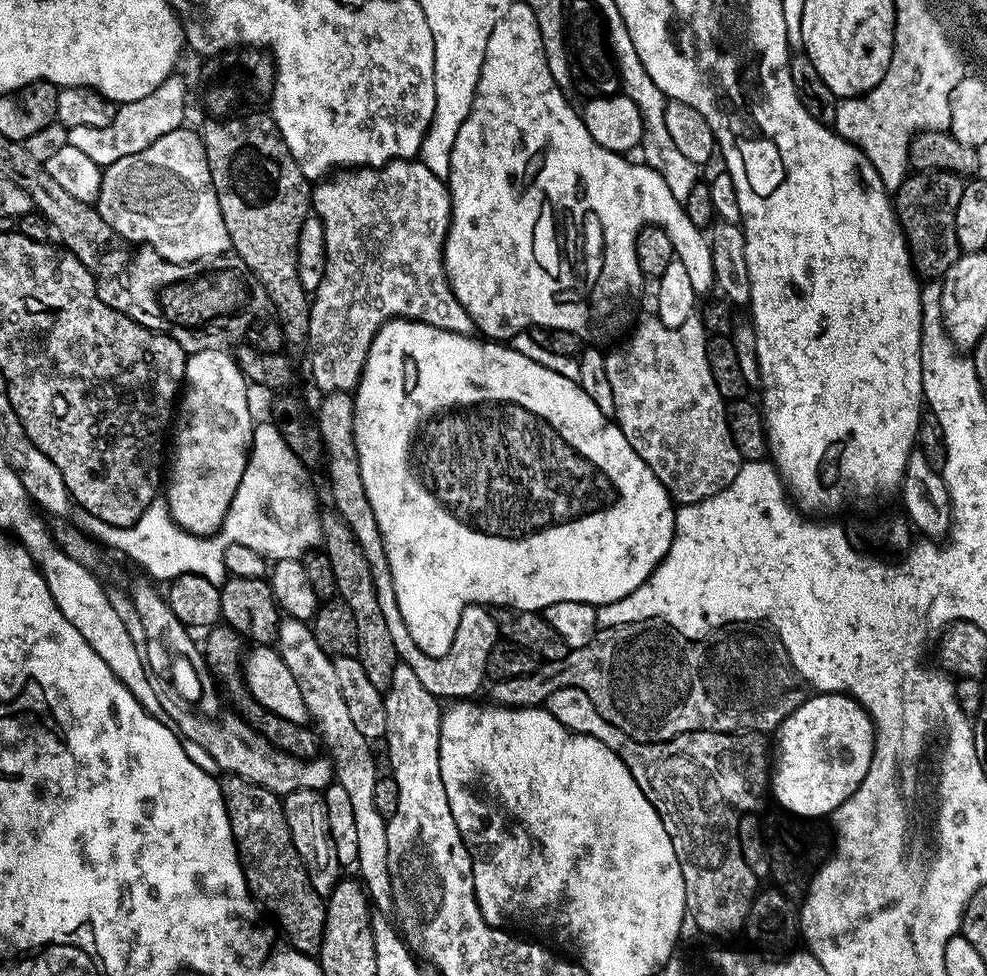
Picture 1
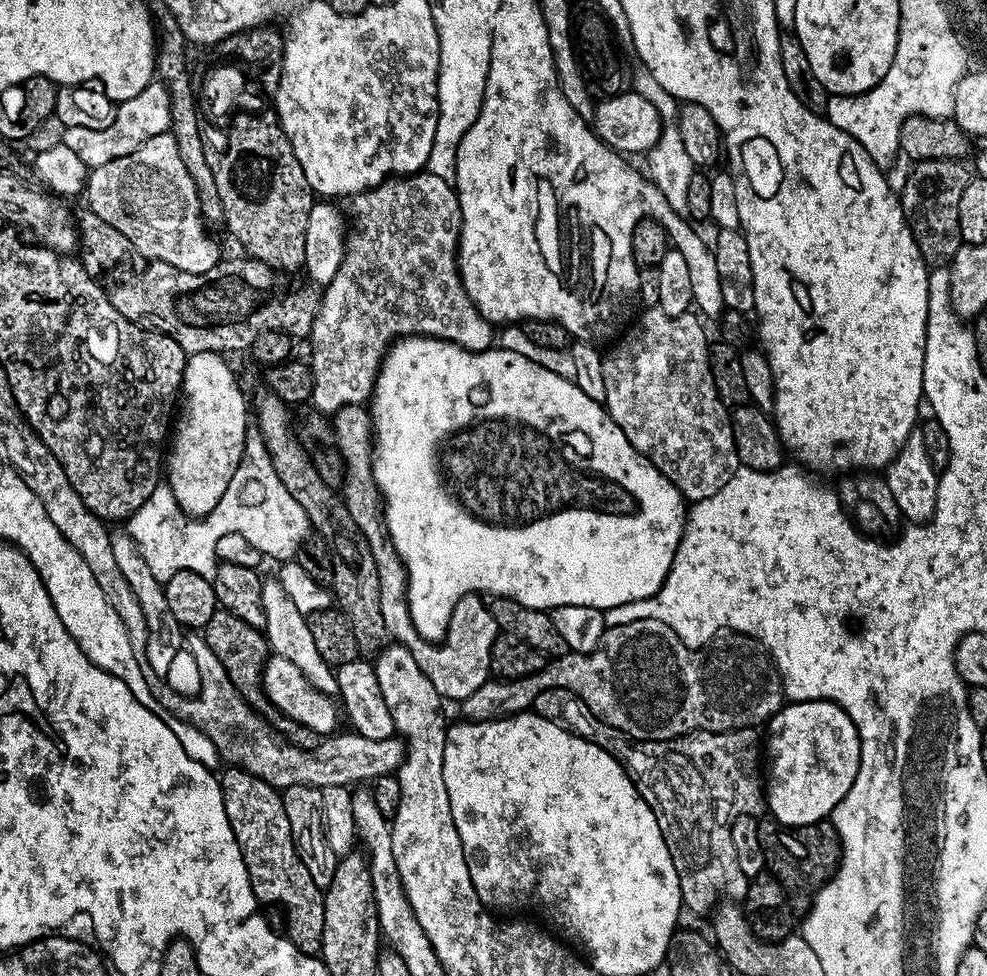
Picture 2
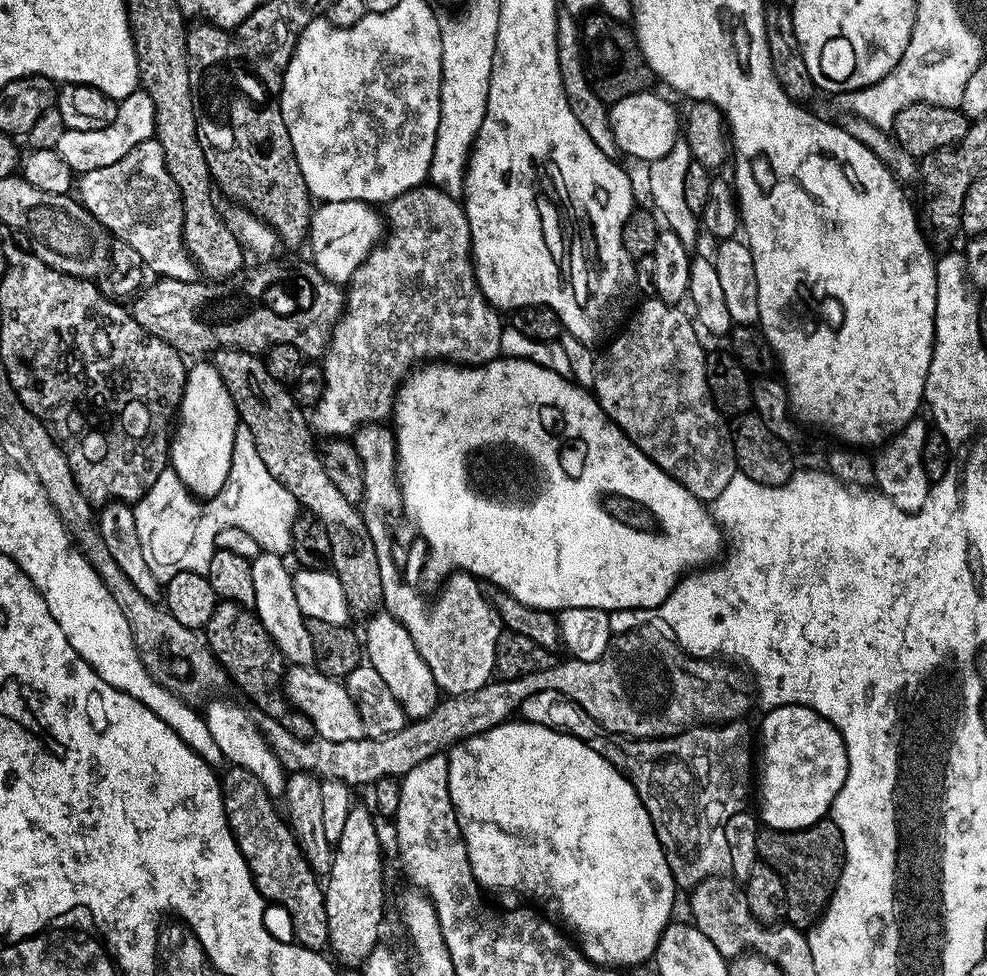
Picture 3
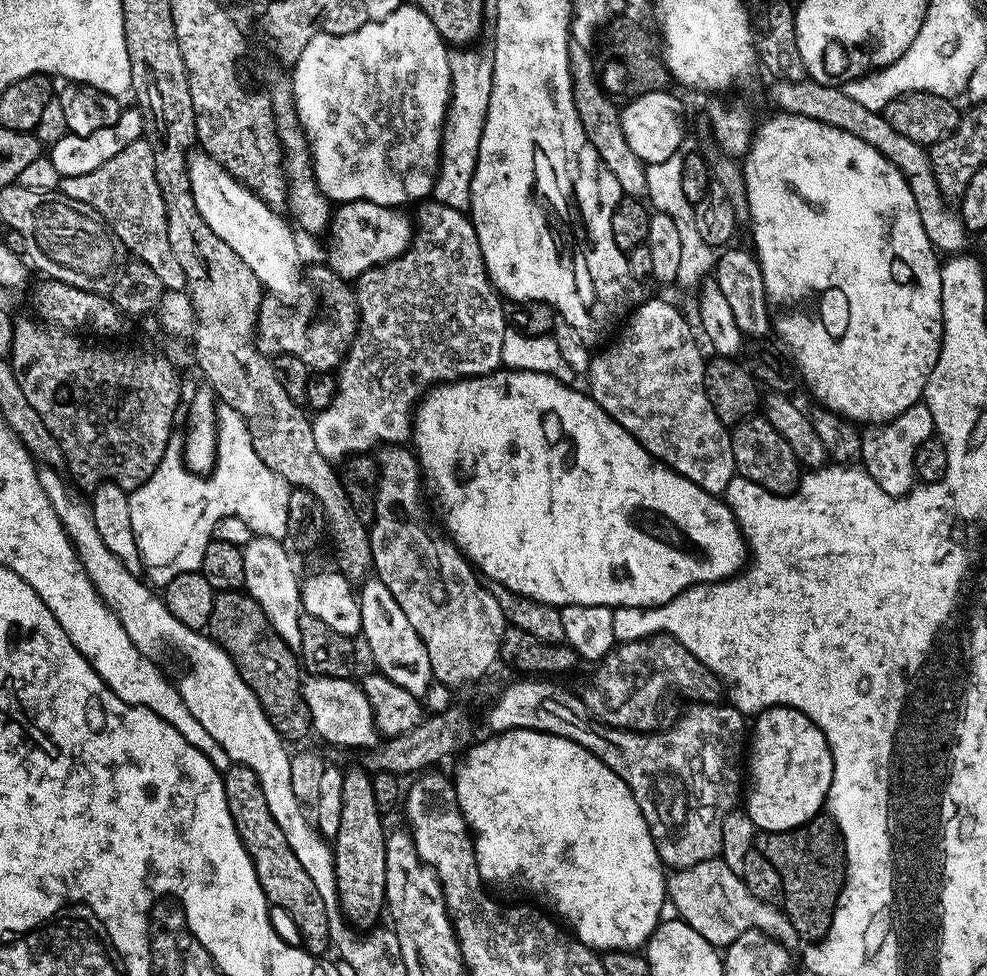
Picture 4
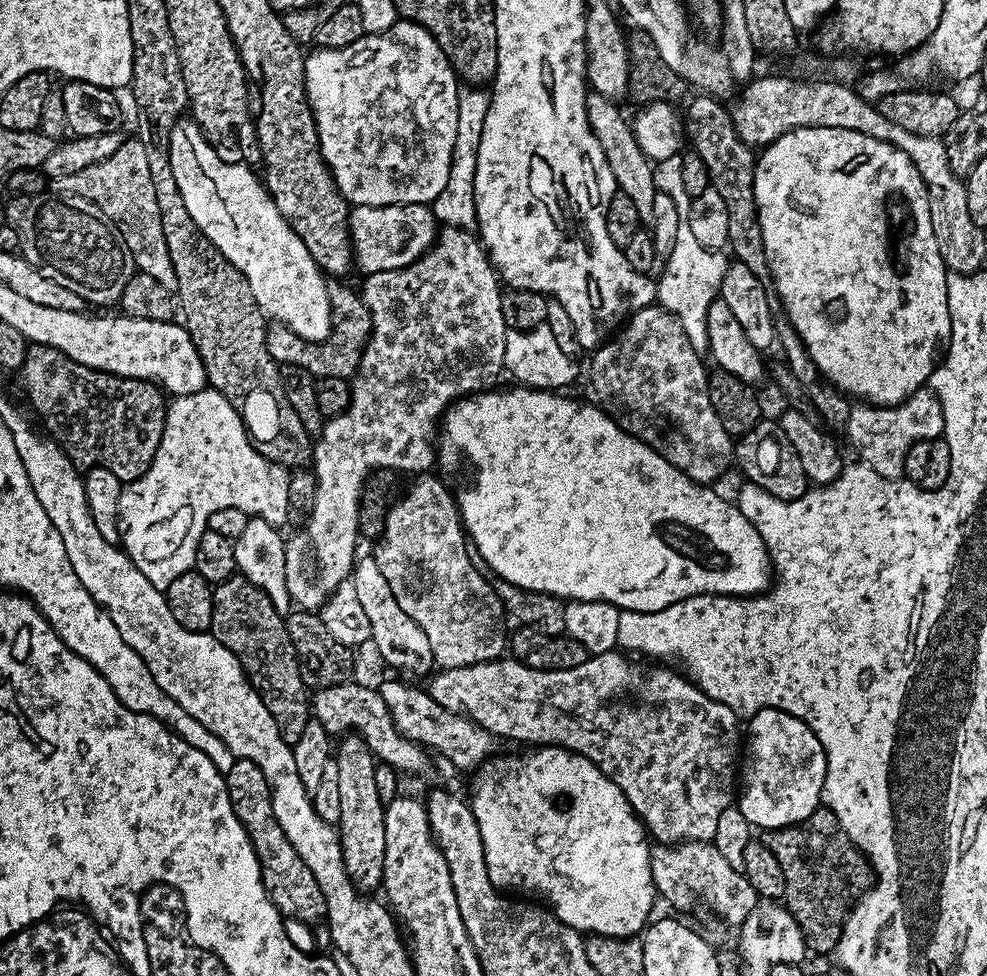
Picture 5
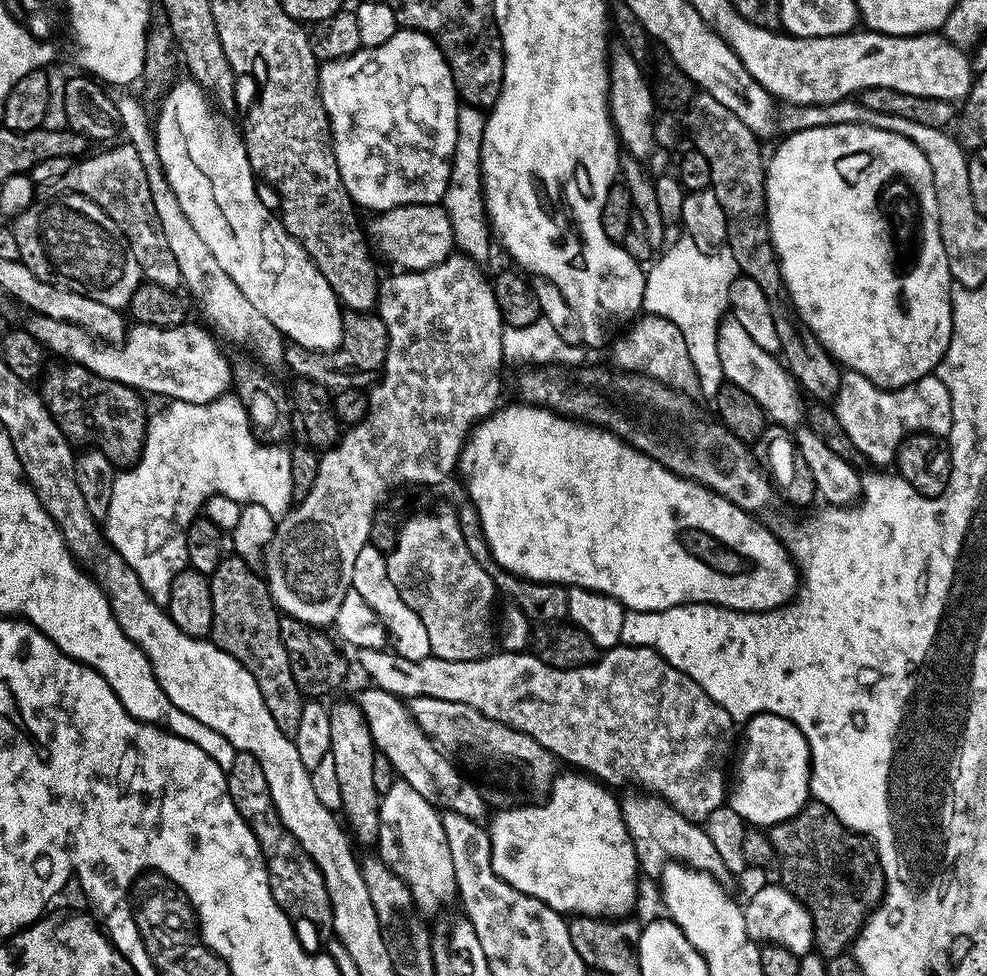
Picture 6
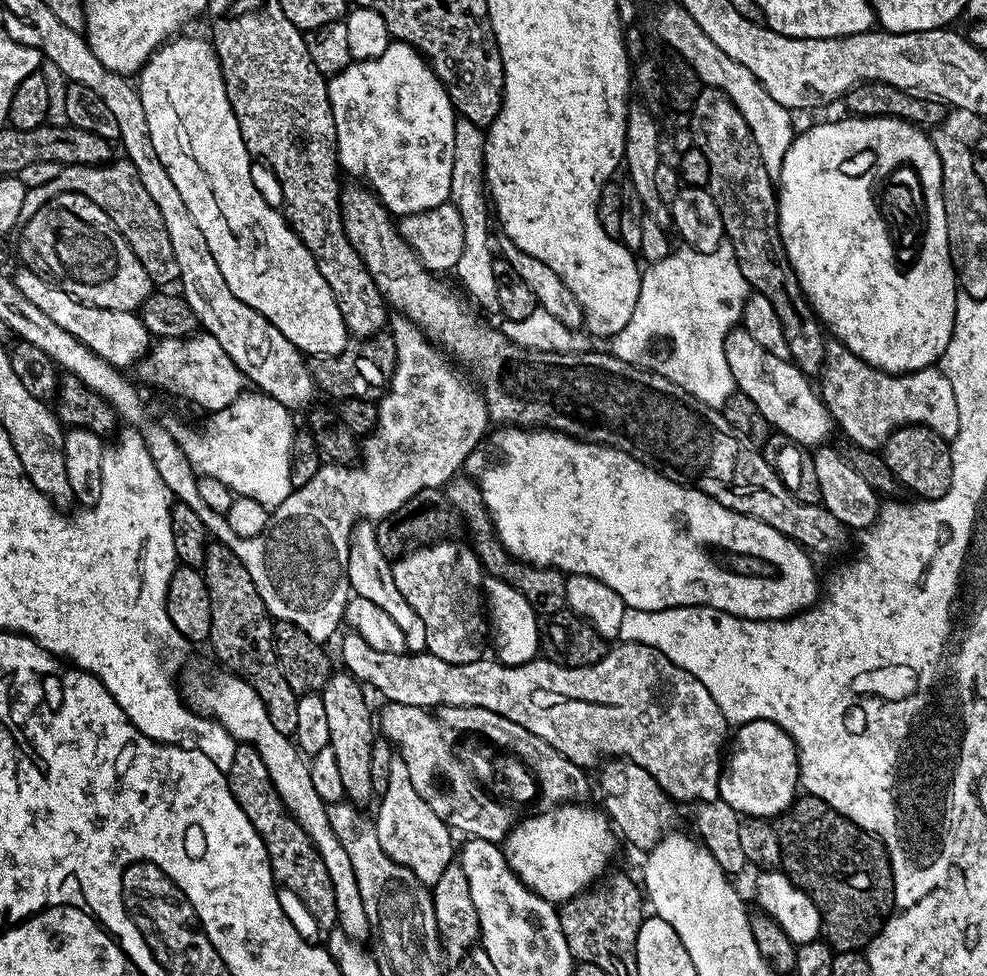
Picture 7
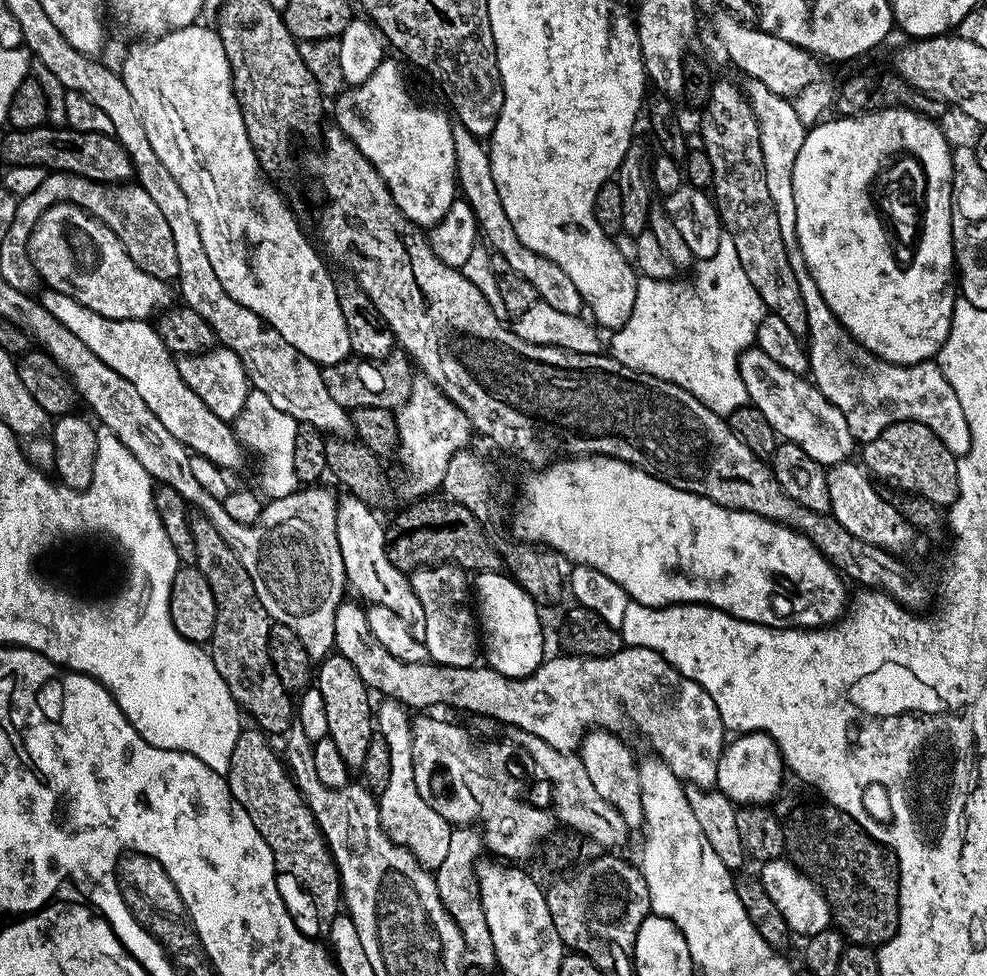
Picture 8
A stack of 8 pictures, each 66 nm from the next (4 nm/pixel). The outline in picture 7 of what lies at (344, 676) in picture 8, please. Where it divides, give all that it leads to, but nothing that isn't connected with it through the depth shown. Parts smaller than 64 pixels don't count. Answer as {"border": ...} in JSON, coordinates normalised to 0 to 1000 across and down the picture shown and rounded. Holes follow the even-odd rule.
{"border":[[[352,686],[337,688],[336,694],[324,709],[326,723],[330,723],[330,740],[334,743],[334,760],[342,781],[347,809],[358,825],[369,826],[379,816],[375,801],[375,768],[379,757],[379,727],[369,714],[370,706],[364,697]]]}

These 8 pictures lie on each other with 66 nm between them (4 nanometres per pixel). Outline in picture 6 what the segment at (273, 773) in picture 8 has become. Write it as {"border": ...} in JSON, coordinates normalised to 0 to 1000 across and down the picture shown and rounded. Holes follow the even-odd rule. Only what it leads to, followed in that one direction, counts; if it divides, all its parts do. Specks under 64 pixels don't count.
{"border":[[[240,770],[237,777],[237,785],[229,793],[231,796],[231,813],[249,846],[258,855],[263,868],[263,874],[267,876],[267,885],[272,889],[272,903],[278,924],[293,940],[301,944],[313,943],[321,947],[330,957],[336,955],[336,925],[334,916],[330,916],[330,904],[326,904],[326,895],[322,887],[306,871],[306,867],[286,846],[286,838],[282,838],[282,830],[274,818],[274,805],[270,805],[270,793],[265,793],[265,785],[261,777],[257,777],[251,770]]]}

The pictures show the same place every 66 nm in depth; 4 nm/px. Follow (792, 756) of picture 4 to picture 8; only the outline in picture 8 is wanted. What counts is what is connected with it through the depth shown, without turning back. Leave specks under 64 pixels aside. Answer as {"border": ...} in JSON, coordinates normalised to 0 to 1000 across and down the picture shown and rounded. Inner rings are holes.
{"border":[[[755,750],[737,763],[729,773],[724,806],[747,826],[778,826],[790,811],[796,784],[790,765],[775,750]]]}

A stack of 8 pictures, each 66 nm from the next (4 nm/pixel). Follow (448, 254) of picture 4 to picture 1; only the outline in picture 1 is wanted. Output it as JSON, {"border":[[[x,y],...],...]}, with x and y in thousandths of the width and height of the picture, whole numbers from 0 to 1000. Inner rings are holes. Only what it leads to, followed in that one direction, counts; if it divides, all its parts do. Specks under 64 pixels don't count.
{"border":[[[425,163],[397,164],[386,172],[362,172],[354,171],[352,174],[341,175],[331,182],[325,183],[316,193],[315,216],[326,227],[328,233],[328,251],[330,252],[330,264],[328,265],[328,284],[320,295],[314,307],[312,317],[312,347],[310,357],[316,360],[316,389],[325,398],[325,403],[352,402],[356,403],[361,394],[365,392],[365,381],[369,378],[369,372],[373,366],[373,360],[377,353],[377,348],[381,345],[382,338],[385,337],[392,328],[427,328],[430,332],[444,334],[448,338],[456,338],[460,342],[477,344],[483,339],[482,331],[476,326],[476,322],[464,309],[460,297],[454,288],[454,282],[450,276],[450,249],[454,243],[454,233],[458,226],[458,200],[454,197],[454,190],[444,182],[444,178],[439,178],[437,174],[432,174],[432,170],[427,168]]]}

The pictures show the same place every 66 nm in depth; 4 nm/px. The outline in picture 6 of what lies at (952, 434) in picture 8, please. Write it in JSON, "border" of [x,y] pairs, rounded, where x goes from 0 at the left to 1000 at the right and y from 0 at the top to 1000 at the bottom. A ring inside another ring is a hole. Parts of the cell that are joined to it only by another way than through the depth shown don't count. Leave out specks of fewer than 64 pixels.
{"border":[[[856,380],[849,389],[846,414],[847,430],[852,441],[883,477],[903,476],[918,448],[939,445],[959,449],[965,435],[963,400],[946,383],[913,398],[892,398],[873,383]]]}

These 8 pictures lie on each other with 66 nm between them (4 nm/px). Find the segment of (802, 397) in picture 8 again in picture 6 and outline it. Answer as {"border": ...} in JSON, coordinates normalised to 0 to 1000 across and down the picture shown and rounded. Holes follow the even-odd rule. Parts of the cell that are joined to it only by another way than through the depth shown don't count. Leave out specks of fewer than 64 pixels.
{"border":[[[741,322],[735,323],[727,334],[727,371],[732,371],[735,390],[756,400],[756,404],[760,404],[760,408],[772,416],[775,427],[781,433],[783,430],[802,441],[814,431],[811,430],[815,426],[815,414],[811,411],[813,402],[801,381],[783,362],[772,359],[772,355],[768,355],[768,350],[756,342],[752,330],[745,328]]]}

